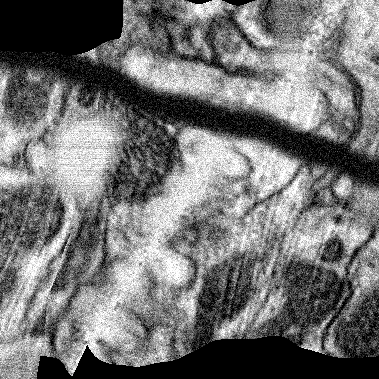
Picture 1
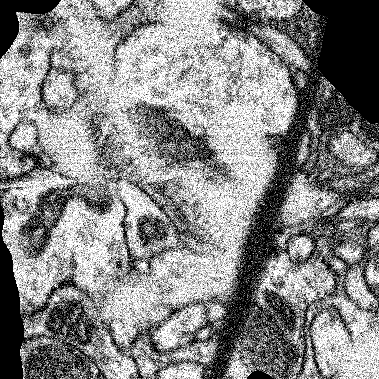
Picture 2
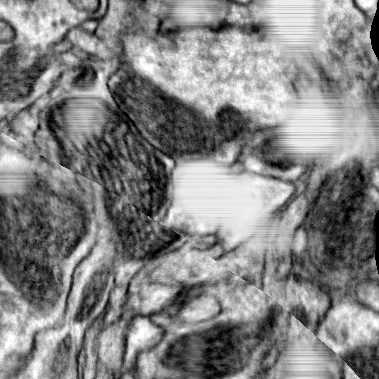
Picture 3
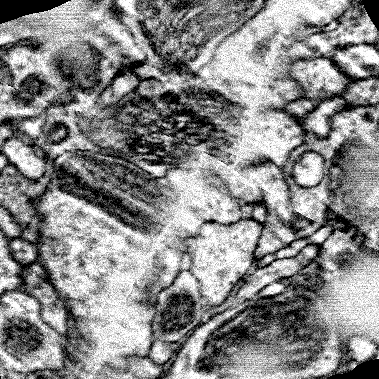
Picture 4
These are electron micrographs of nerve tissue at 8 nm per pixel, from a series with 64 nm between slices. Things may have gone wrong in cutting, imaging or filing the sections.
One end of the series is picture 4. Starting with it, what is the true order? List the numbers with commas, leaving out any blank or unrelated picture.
4, 3, 1, 2

